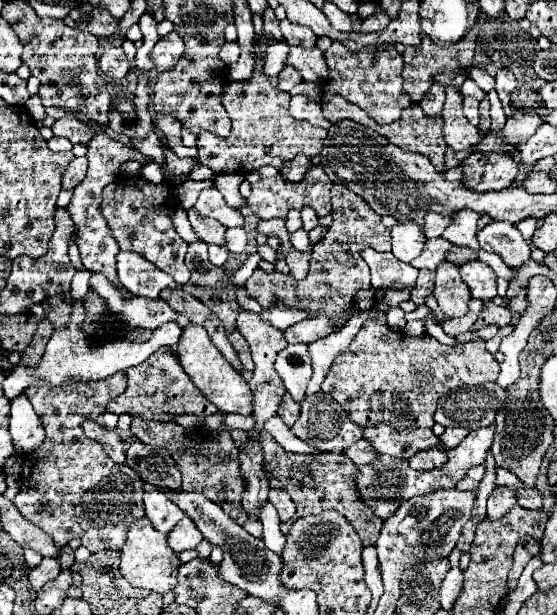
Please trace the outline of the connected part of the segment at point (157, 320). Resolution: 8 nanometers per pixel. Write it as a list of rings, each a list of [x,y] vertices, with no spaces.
[[[99,273],[91,275],[89,287],[97,295],[101,295],[101,299],[105,299],[109,315],[119,317],[123,323],[129,323],[133,327],[157,329],[169,321],[177,321],[181,327],[189,325],[189,319],[175,313],[163,299],[149,299],[149,297],[123,299],[121,293],[113,287],[113,283]]]

